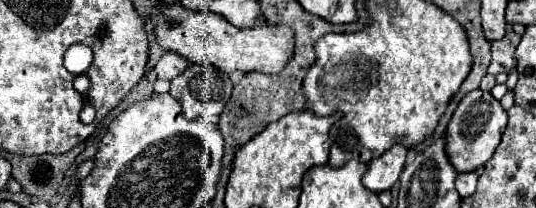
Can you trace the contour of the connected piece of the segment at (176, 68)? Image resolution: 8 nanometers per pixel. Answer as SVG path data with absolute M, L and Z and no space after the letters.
M165 52L161 56L161 60L155 64L155 74L157 78L167 78L167 80L173 80L175 76L179 76L185 68L187 68L187 60L183 62L181 56L173 54L173 52Z

